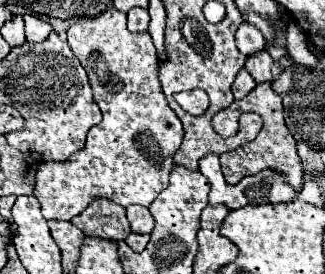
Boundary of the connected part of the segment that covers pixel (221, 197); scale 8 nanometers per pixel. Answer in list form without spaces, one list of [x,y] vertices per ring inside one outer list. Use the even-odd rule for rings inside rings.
[[[207,154],[205,158],[201,158],[199,168],[203,172],[203,176],[207,176],[209,184],[211,184],[211,192],[209,192],[209,204],[225,204],[229,210],[237,210],[249,204],[281,204],[281,202],[291,202],[297,198],[297,192],[293,190],[293,186],[289,186],[289,182],[285,182],[285,174],[280,174],[272,169],[261,170],[261,174],[251,174],[245,176],[239,184],[229,184],[225,182],[223,174],[221,174],[221,166],[219,156],[215,154]]]

